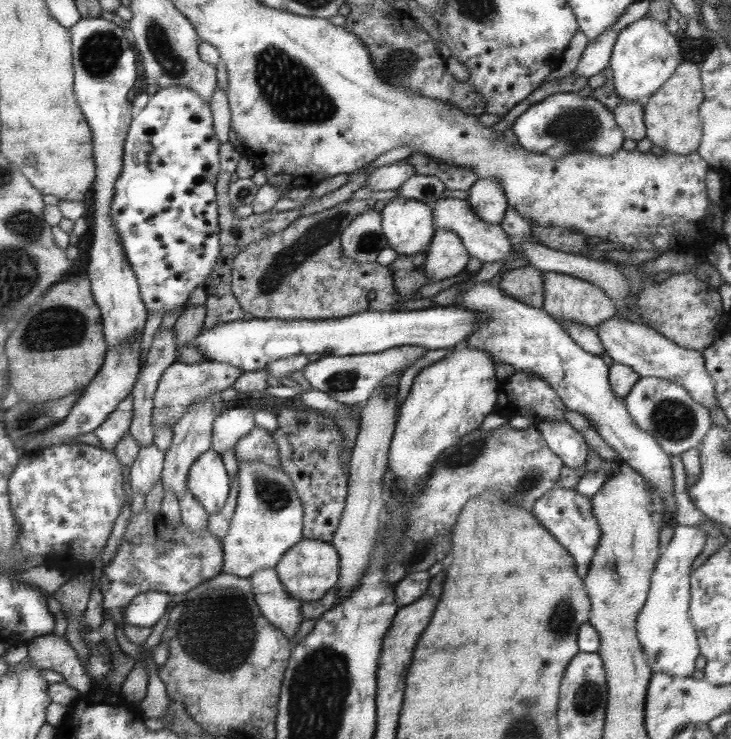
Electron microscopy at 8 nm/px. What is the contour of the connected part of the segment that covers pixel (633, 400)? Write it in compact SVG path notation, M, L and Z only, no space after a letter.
M639 377L624 400L635 424L649 432L670 456L679 456L688 448L697 449L703 434L712 424L705 406L693 402L683 386L677 386L673 381L663 378Z

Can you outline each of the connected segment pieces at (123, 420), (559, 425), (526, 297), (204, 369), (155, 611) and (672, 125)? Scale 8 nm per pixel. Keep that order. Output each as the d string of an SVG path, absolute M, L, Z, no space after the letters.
M129 392L109 414L109 418L93 431L95 438L101 443L101 448L106 449L107 452L113 453L118 440L127 433L133 414L131 401L133 396Z
M537 421L535 426L551 452L562 459L562 464L567 468L586 470L588 468L587 451L583 437L566 421Z
M529 266L522 268L509 268L501 274L499 288L507 296L518 300L531 308L541 308L543 302L543 278L540 271Z
M198 360L195 364L183 364L182 361L175 361L161 374L161 378L157 380L157 386L153 392L153 416L151 416L151 427L153 432L163 425L173 428L173 425L186 414L187 408L191 403L199 402L199 399L220 393L225 388L233 386L233 382L243 373L243 370L221 362L213 362L211 360Z
M141 592L123 608L123 624L152 627L165 614L170 600L171 596L162 592Z
M691 62L679 63L674 74L643 102L642 115L647 140L667 152L675 152L677 156L696 152L702 138L702 118L699 116L698 107L704 98L701 67Z

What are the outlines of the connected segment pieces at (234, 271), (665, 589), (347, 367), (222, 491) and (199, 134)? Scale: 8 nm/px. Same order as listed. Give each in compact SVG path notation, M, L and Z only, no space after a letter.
M365 195L357 200L347 200L329 210L317 214L300 216L284 230L263 236L247 244L235 255L230 273L231 294L235 296L241 310L249 312L253 319L279 320L325 320L343 318L367 309L367 294L383 290L383 306L397 300L390 270L374 262L353 262L341 251L339 234L351 220L363 211L372 209L375 201Z
M674 525L674 531L665 548L658 556L654 572L650 576L649 594L637 618L637 637L646 663L651 672L669 676L691 676L695 658L699 656L696 634L688 616L689 580L691 562L703 550L707 534L699 526Z
M401 346L389 348L387 351L371 354L357 354L353 356L322 355L316 361L308 361L300 371L303 378L309 382L315 390L325 392L329 398L333 398L341 404L361 405L381 386L381 380L395 370L409 368L417 358L421 358L427 351L421 346Z
M205 451L191 464L186 488L208 515L215 514L230 496L229 475L225 471L221 454Z
M185 87L158 88L127 128L122 171L115 180L110 218L126 252L127 263L137 278L138 291L148 313L161 312L163 316L176 306L188 306L189 293L199 284L205 284L205 278L219 257L215 196L219 145L213 134L209 105L198 93Z

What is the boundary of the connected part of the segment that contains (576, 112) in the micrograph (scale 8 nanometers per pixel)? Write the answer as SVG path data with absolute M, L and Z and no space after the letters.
M558 92L529 106L514 118L510 128L519 146L527 152L539 152L543 156L561 158L571 152L595 152L613 154L621 149L624 136L614 120L614 115L592 95L579 96L572 92Z

